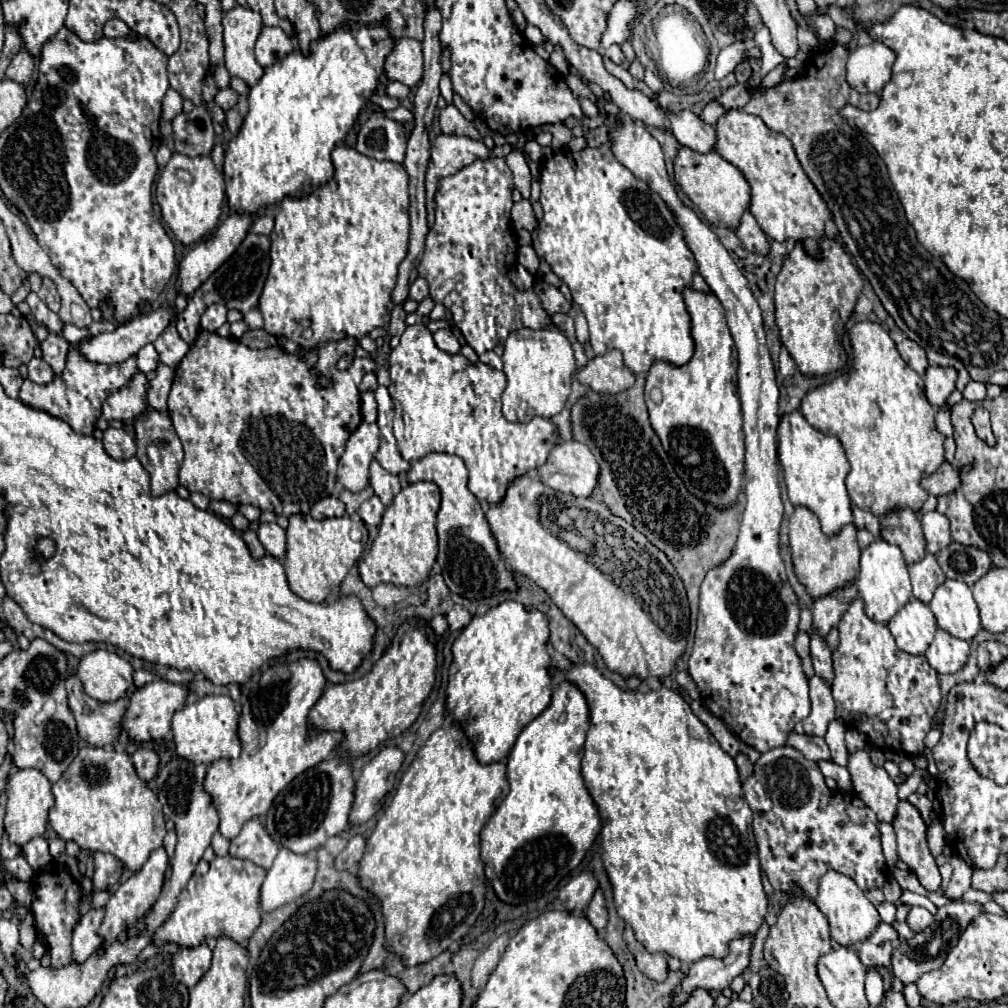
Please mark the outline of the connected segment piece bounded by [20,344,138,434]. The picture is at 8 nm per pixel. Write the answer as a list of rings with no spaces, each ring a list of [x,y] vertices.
[[[76,344],[70,346],[68,358],[66,358],[66,368],[62,376],[56,376],[52,384],[39,385],[26,379],[20,388],[20,400],[24,404],[32,404],[32,408],[40,408],[48,412],[50,416],[56,416],[70,424],[70,428],[76,434],[92,434],[96,420],[102,414],[102,402],[118,392],[124,384],[132,380],[132,376],[138,372],[136,368],[136,358],[130,358],[122,364],[92,364],[84,360],[76,352]]]

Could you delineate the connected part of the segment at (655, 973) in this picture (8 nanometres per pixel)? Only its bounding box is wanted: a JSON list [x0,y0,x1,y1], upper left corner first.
[624,924,668,982]

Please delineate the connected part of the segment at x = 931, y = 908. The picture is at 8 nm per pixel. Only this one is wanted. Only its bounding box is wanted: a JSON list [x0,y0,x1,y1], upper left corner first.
[896,890,936,914]

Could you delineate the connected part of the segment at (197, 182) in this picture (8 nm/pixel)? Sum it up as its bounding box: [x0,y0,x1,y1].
[156,152,224,246]

